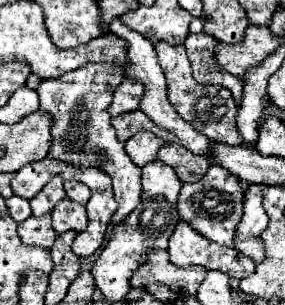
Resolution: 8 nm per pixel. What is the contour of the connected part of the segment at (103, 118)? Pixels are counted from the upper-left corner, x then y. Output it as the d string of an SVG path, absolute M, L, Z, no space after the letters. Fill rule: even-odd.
M88 63L68 75L62 75L60 79L44 79L42 85L36 89L36 93L40 95L40 109L48 111L54 117L54 141L48 155L68 163L100 167L112 177L114 199L118 203L118 209L112 215L112 227L118 227L128 217L128 213L138 205L142 193L140 167L136 167L132 159L128 159L124 143L116 139L116 131L110 125L110 115L106 111L112 101L114 89L124 81L124 73L116 73L116 69L116 63ZM98 151L104 151L106 157L100 159L96 155Z

